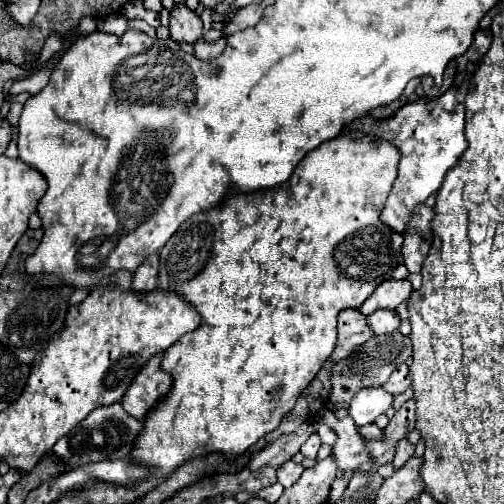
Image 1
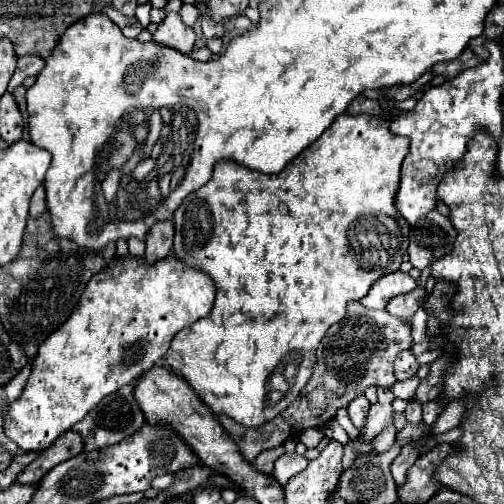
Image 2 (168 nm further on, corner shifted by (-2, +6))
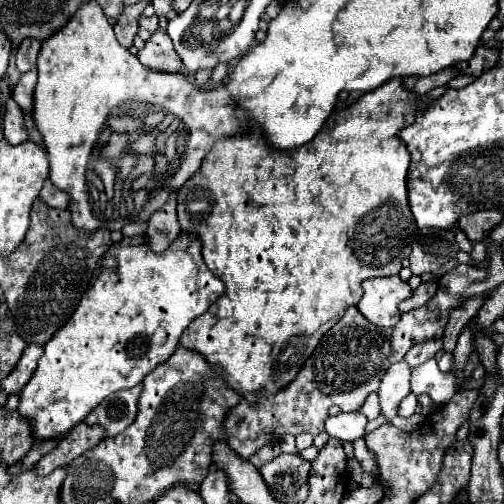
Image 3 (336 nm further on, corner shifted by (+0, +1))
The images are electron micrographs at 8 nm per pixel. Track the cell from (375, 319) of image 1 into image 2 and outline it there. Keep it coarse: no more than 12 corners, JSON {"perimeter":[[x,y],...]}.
{"perimeter":[[425,290],[391,298],[385,310],[409,320],[419,308]]}

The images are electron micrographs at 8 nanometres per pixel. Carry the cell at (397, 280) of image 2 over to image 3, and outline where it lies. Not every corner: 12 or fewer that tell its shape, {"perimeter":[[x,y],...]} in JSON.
{"perimeter":[[399,275],[367,279],[357,309],[393,327],[411,287]]}

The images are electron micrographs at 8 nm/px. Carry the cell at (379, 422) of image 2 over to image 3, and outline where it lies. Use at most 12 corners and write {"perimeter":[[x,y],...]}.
{"perimeter":[[389,365],[379,387],[381,413],[389,421],[409,395],[411,367]]}

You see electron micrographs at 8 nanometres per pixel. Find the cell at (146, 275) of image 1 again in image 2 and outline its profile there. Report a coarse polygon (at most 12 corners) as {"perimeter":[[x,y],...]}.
{"perimeter":[[157,222],[151,228],[145,264],[155,264],[173,246],[173,222]]}

